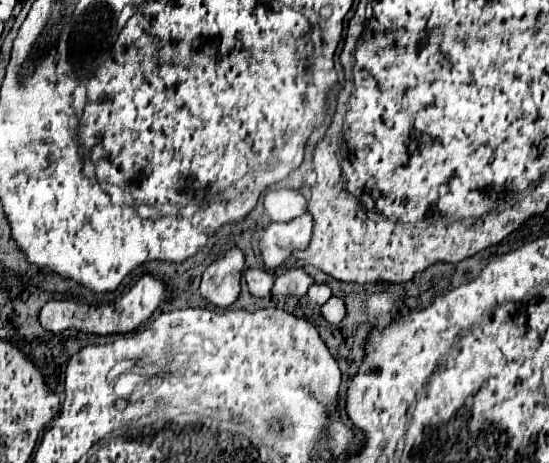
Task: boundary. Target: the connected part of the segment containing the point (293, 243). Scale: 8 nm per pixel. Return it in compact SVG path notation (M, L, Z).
M303 214L287 224L269 224L259 244L265 268L273 270L281 266L293 250L305 250L311 232L313 218L309 218L309 214Z

